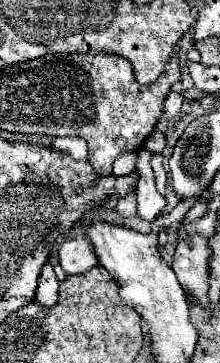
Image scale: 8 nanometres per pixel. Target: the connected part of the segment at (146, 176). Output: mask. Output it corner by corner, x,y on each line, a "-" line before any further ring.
141,150
139,152
139,160
137,160
137,172
139,172
139,182
137,182
137,212
143,220
155,220
159,216
159,212
165,208
165,196
157,192
155,188
155,174
149,166
151,160
151,152

